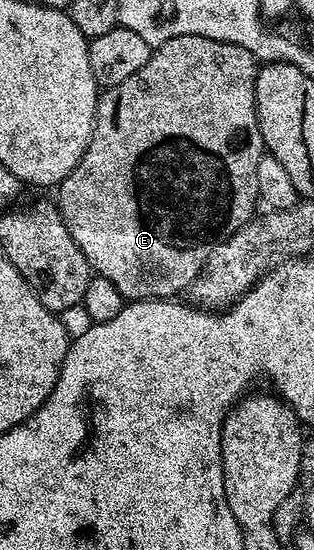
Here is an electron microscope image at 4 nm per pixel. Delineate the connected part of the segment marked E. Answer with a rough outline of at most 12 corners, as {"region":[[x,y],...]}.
{"region":[[176,36],[56,205],[126,300],[255,217],[259,63]]}

